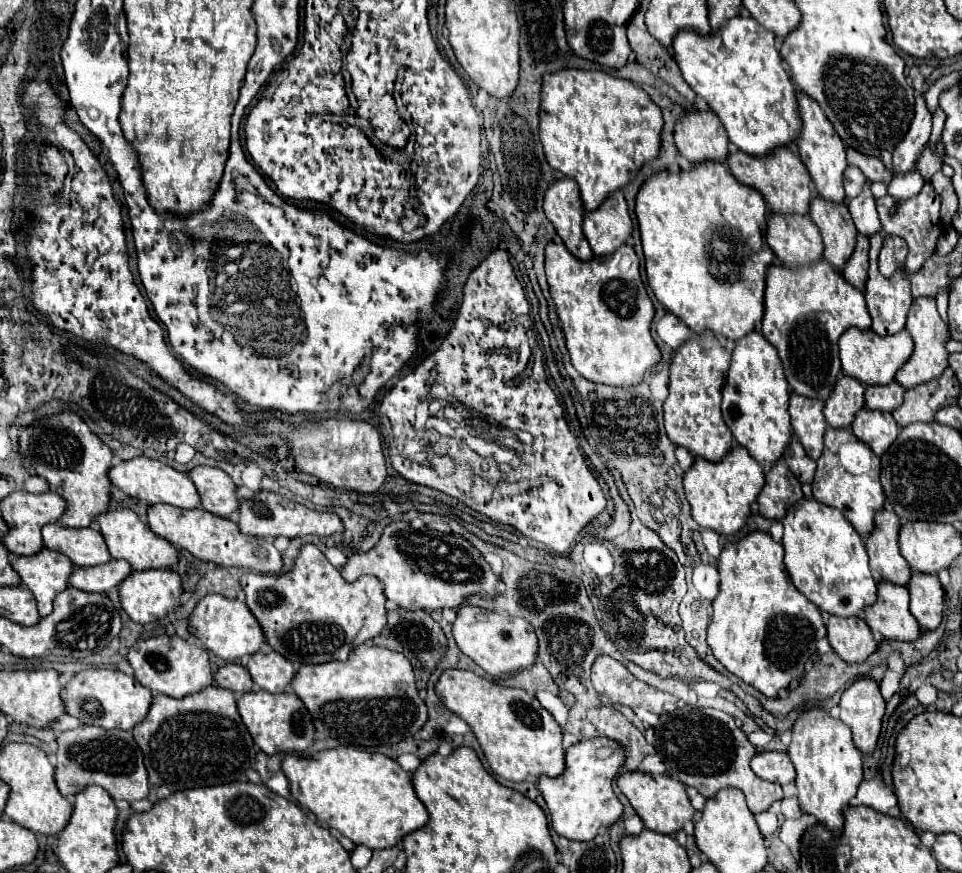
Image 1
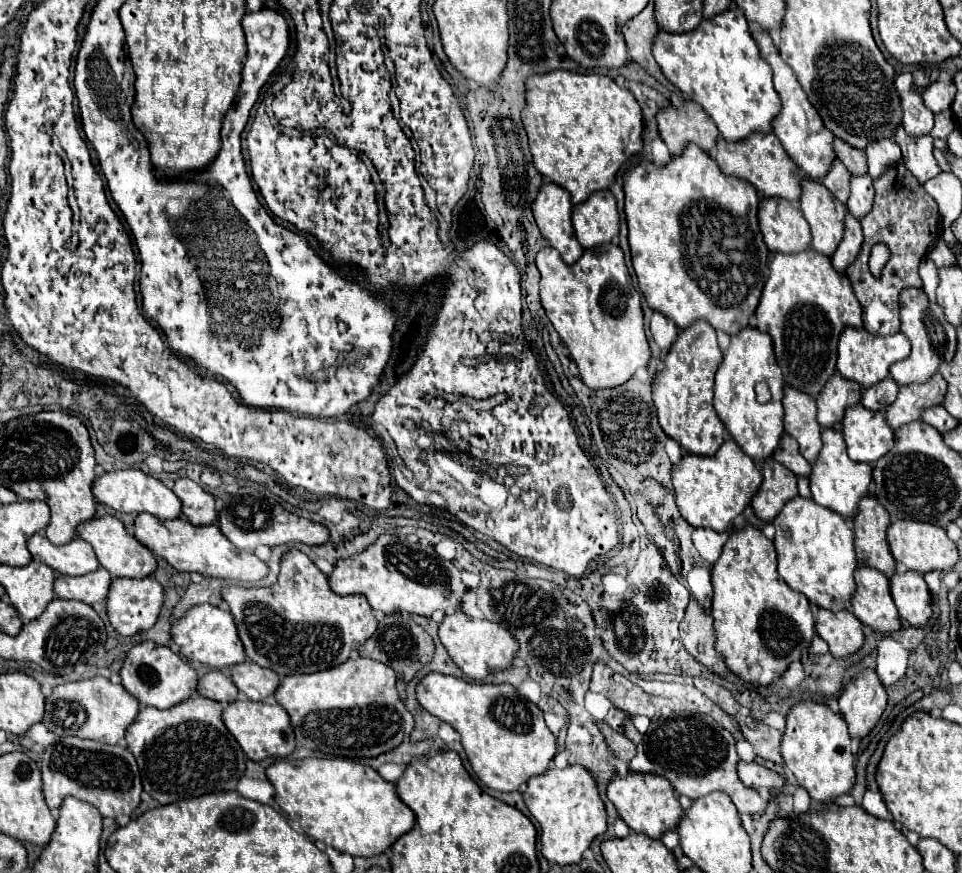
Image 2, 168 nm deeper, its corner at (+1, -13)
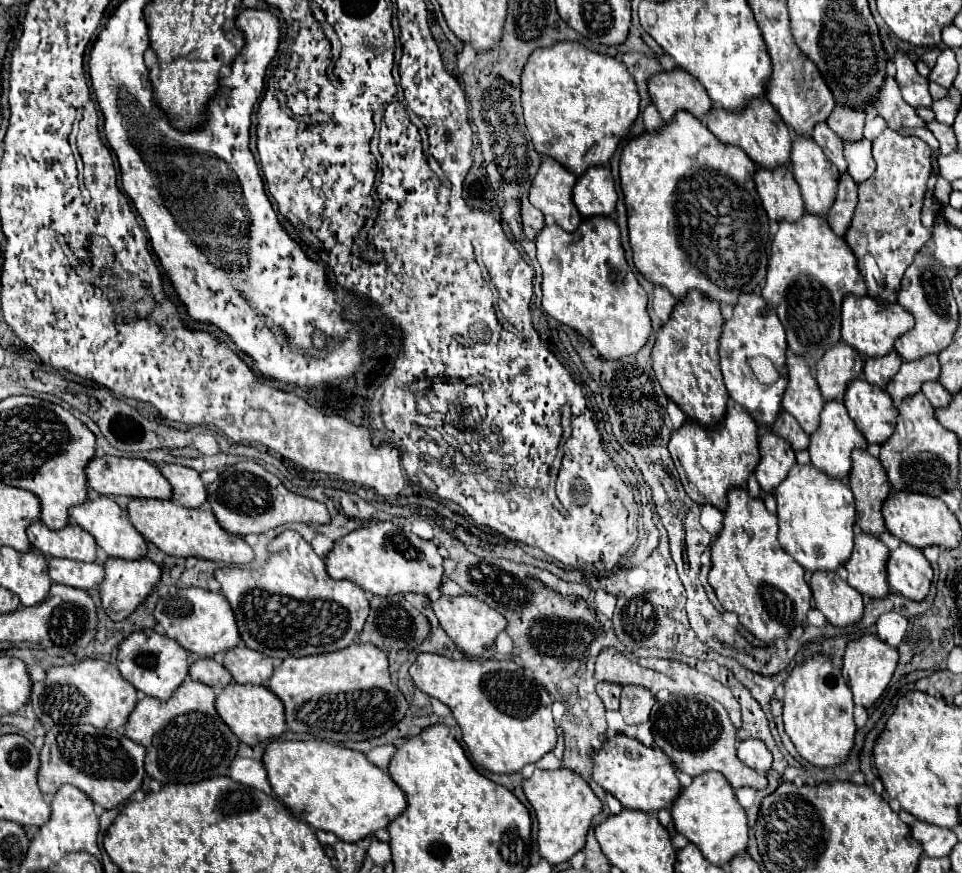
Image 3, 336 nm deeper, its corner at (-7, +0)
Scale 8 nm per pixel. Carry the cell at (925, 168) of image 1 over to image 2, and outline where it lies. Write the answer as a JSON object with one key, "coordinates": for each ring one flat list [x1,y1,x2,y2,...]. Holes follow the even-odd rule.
{"coordinates":[[899,125,899,131,891,137,895,143,899,143,903,151,903,159,907,169,919,179,919,183,925,183,927,179,941,173,937,159,933,157,933,139,931,135,921,137,909,137,903,125]]}

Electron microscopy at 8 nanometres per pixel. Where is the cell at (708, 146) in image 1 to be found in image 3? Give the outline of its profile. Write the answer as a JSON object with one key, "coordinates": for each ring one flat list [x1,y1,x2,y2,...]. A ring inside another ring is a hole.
{"coordinates":[[683,68,655,74,649,80,649,94,665,122,671,122,679,110,691,112,695,118,705,118,713,110,703,86]]}

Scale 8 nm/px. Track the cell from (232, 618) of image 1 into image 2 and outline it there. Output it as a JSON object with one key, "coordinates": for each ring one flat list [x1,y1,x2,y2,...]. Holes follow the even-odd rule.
{"coordinates":[[197,605,185,611,179,619,173,619,169,633,173,643,179,647,179,653,189,661,199,661,213,669,223,669,245,661,243,645,239,641,233,615,215,605]]}

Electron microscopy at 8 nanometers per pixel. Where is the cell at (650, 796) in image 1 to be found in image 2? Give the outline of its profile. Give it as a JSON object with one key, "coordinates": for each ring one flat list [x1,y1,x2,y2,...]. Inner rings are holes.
{"coordinates":[[627,771,627,775,615,775,611,785,607,785,607,799,615,805,619,817,631,827,631,831,645,833,653,839,659,839,659,835,667,829,675,829,683,815,683,809,673,795,671,783,663,775,655,773]]}

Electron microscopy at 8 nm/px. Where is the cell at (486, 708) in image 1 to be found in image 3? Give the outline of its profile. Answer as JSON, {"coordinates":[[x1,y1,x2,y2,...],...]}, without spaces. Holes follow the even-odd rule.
{"coordinates":[[423,652,409,668,409,674,417,688,451,708,475,764,489,772,519,772,525,764,539,762,557,744,559,734,547,690,529,678,513,660,479,662]]}

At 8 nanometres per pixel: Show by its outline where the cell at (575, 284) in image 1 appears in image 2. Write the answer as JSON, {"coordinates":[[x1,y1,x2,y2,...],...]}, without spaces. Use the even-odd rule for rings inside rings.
{"coordinates":[[607,243,603,247,593,247,591,251,585,251,581,259,573,265,565,265,557,249,545,247,537,253,535,265,541,273,541,281,539,281,541,305,549,321,553,323,555,331,571,351,571,357,579,367,579,377,583,379,585,385,589,385,591,389,619,387,629,377,633,377,639,367,645,367,649,363,651,351,649,351,649,343,643,327,641,297,631,283,631,277,623,259,623,251,617,245]]}

